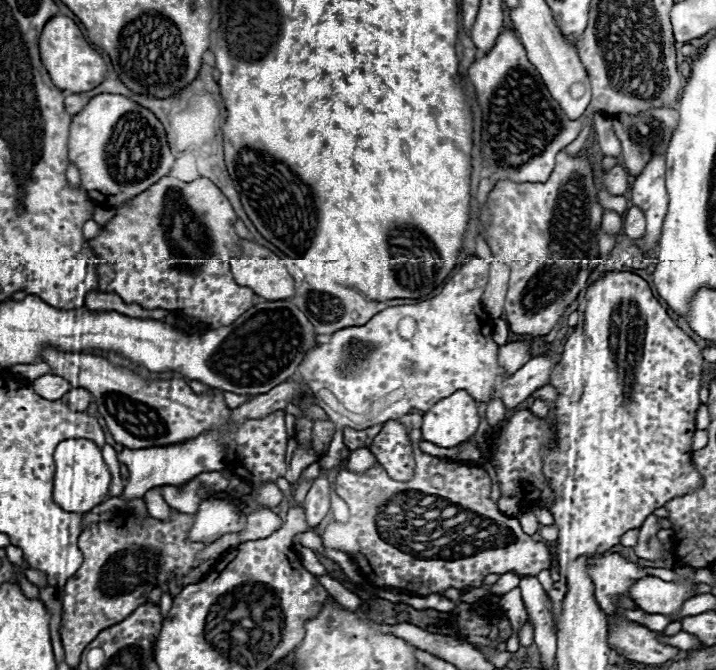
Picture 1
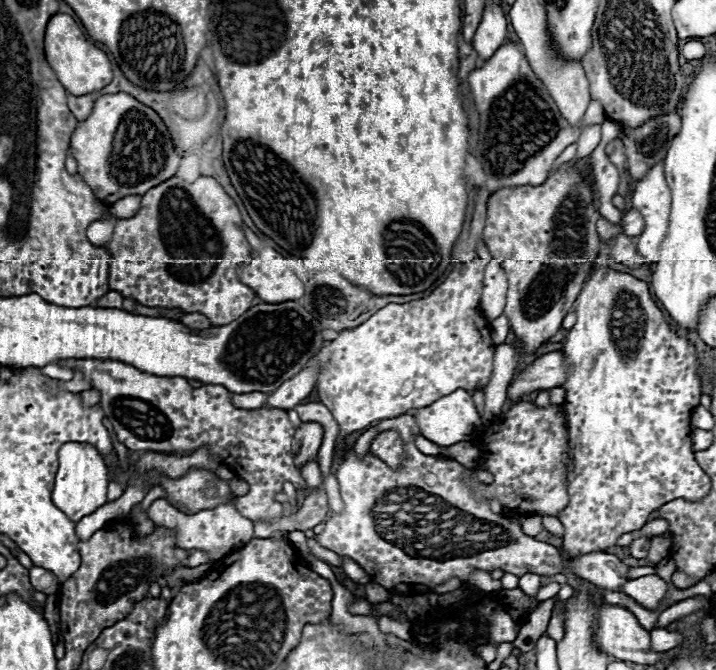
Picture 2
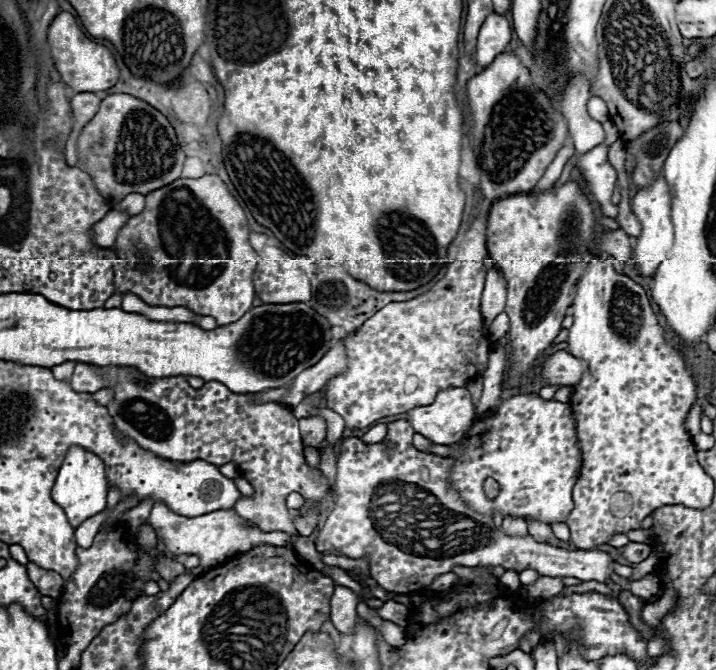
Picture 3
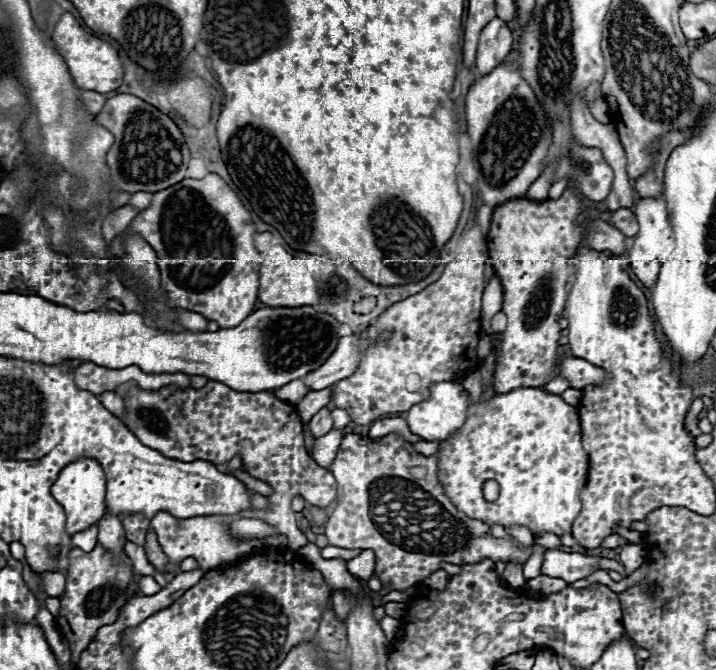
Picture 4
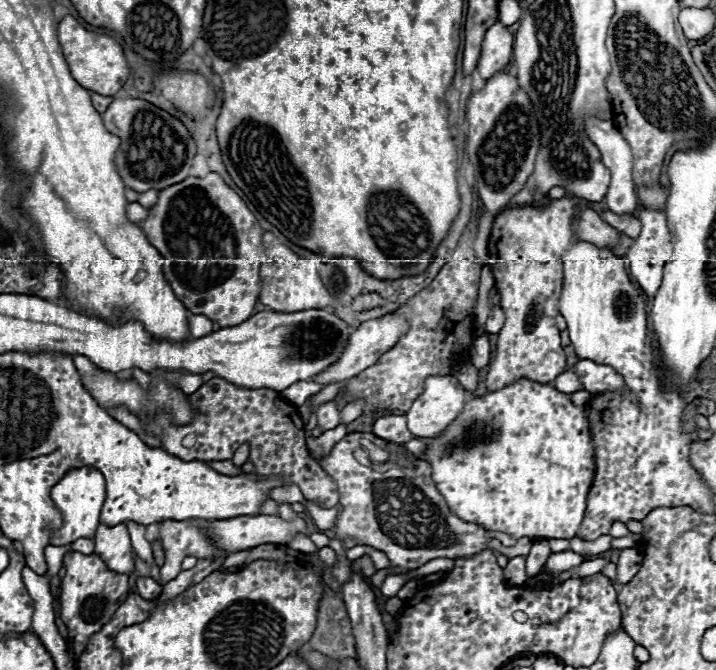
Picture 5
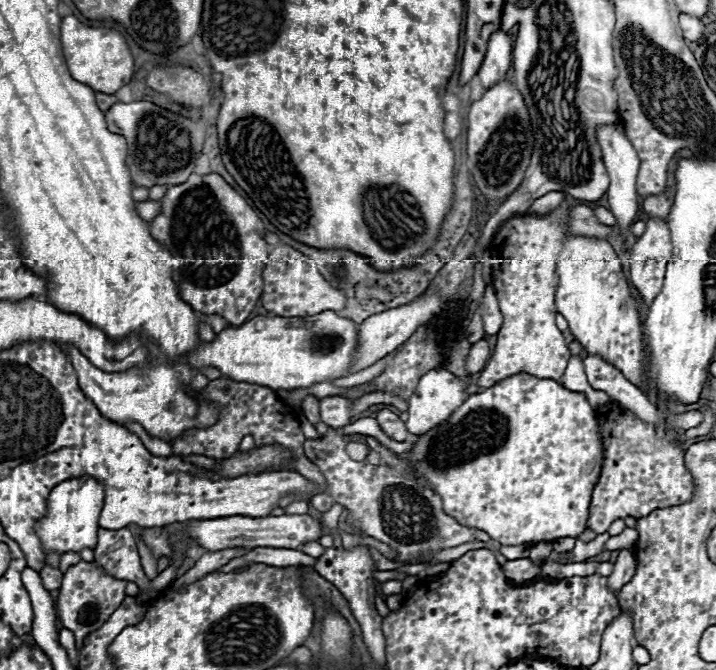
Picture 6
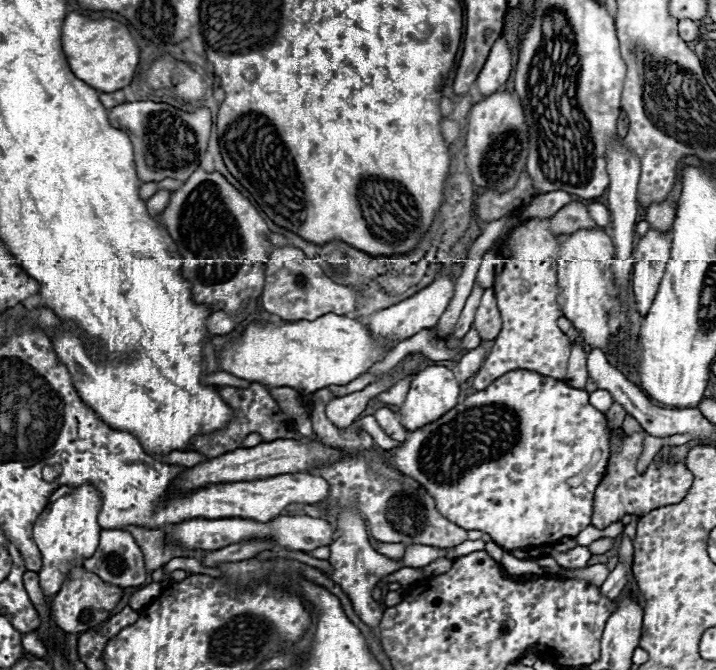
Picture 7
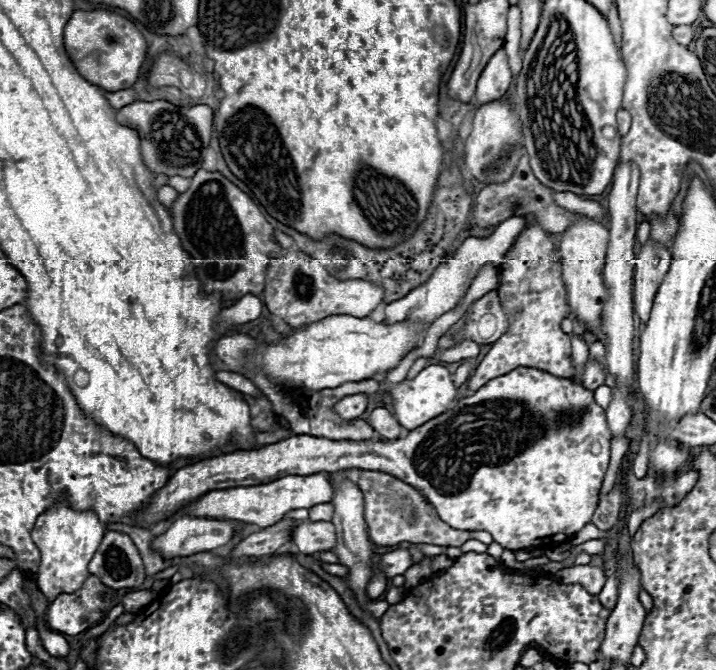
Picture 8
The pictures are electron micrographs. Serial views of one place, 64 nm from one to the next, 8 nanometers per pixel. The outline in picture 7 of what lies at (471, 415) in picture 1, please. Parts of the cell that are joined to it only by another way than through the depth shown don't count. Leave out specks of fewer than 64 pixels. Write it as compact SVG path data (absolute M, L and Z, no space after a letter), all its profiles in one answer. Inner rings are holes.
M428 366L410 384L406 402L400 408L400 420L406 426L406 430L410 430L410 432L420 430L428 424L436 422L438 418L442 418L448 410L452 410L458 404L458 396L460 396L460 384L454 378L454 372L448 370L446 366Z

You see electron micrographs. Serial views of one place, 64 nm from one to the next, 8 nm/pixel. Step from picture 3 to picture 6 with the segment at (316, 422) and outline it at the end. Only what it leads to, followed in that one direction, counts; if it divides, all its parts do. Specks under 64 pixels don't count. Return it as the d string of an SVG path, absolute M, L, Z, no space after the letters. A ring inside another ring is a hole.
M328 396L320 400L320 420L330 428L340 428L350 424L352 398Z

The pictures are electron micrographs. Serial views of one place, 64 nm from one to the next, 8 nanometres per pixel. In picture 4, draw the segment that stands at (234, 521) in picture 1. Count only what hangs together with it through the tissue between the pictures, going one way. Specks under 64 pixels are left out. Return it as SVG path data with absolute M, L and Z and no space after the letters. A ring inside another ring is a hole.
M156 512L154 518L150 520L152 530L158 536L158 542L164 550L164 554L170 558L170 566L168 566L168 574L172 574L174 564L182 562L188 556L194 556L200 564L202 570L210 570L222 564L228 564L232 560L236 560L242 554L250 554L256 548L262 546L286 546L288 540L284 534L276 534L276 536L264 536L264 538L252 538L252 540L238 540L230 534L228 524L232 522L232 516L198 516L198 518L174 518L168 512Z

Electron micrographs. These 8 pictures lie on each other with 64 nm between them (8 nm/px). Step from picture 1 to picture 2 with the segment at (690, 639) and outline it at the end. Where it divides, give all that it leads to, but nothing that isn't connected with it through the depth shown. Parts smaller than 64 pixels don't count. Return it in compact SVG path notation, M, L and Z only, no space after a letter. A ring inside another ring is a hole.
M652 630L652 648L656 652L666 652L666 650L672 650L680 644L686 642L686 638L678 632L668 632L668 630Z

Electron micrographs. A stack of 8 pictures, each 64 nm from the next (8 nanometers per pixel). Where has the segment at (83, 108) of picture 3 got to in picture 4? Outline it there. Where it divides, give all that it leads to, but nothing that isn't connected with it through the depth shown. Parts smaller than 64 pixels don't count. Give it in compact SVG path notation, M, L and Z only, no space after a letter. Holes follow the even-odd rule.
M84 90L80 94L80 100L82 104L86 106L86 112L88 114L98 114L106 102L106 96L104 94L98 94L98 92L90 92L90 90Z

